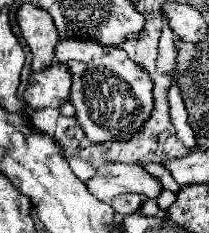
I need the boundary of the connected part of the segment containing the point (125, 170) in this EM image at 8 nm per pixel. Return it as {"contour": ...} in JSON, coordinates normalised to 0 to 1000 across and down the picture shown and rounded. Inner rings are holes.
{"contour":[[[498,700],[459,725],[450,760],[411,777],[421,820],[498,863],[526,871],[545,845],[584,828],[670,828],[689,845],[746,854],[775,794],[756,768],[708,751],[679,708],[603,708],[603,700]]]}

